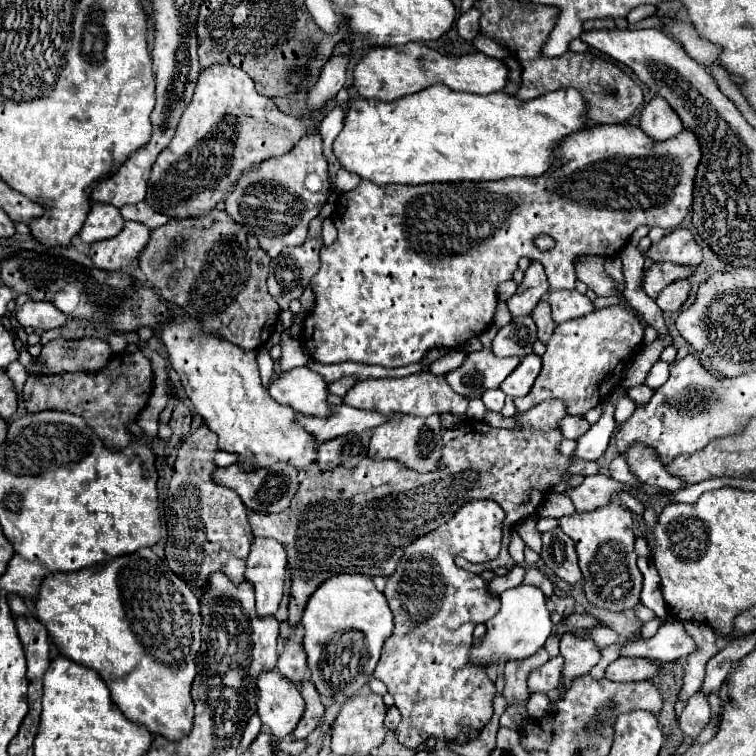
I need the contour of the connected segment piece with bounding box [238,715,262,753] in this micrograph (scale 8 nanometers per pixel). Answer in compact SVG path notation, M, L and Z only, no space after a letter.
M254 715L254 717L250 719L250 723L246 725L246 729L244 729L244 735L242 735L242 741L240 741L240 747L238 747L238 751L240 751L240 753L242 753L242 751L246 751L246 749L250 747L250 743L258 737L260 729L262 729L262 721L260 721L260 717L258 717L258 715Z

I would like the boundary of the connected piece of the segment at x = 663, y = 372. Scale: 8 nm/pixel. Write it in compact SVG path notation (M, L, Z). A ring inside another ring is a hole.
M658 361L652 369L650 369L650 373L646 375L646 379L644 379L644 385L648 385L650 389L658 389L666 379L668 379L668 363L664 363L664 361Z

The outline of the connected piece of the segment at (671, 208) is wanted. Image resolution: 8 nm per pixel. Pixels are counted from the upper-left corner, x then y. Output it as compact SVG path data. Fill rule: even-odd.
M618 123L618 125L592 125L578 135L566 137L564 143L558 149L558 159L552 165L552 171L540 175L540 177L510 177L502 181L492 183L428 183L428 185L384 185L378 187L366 179L360 181L360 185L352 191L340 193L338 207L334 213L334 225L338 229L338 239L322 247L320 261L322 267L318 275L314 275L310 287L316 295L314 309L304 319L304 345L312 359L320 363L342 363L342 361L356 361L356 363L368 363L368 365L382 365L382 367L402 367L410 363L422 361L422 357L434 349L434 347L458 347L464 345L468 339L480 335L492 325L494 311L496 311L496 283L512 279L512 273L516 271L518 259L528 257L530 261L538 261L544 265L550 291L558 289L574 289L576 273L574 273L574 259L578 255L600 255L610 257L620 253L620 249L626 245L626 241L632 237L632 233L640 227L662 227L668 231L674 231L684 217L690 211L692 205L692 191L694 191L694 175L696 167L702 157L702 147L698 141L698 135L694 135L692 129L684 127L680 135L666 139L666 141L654 141L650 139L638 125L630 123ZM538 235L550 235L556 245L550 251L540 251L534 245L534 239Z

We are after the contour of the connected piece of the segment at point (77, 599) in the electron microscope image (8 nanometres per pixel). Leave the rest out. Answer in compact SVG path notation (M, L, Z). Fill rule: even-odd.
M152 549L74 573L50 573L34 605L60 653L98 671L128 721L168 741L192 731L190 687L200 651L200 603L194 587L164 567Z

